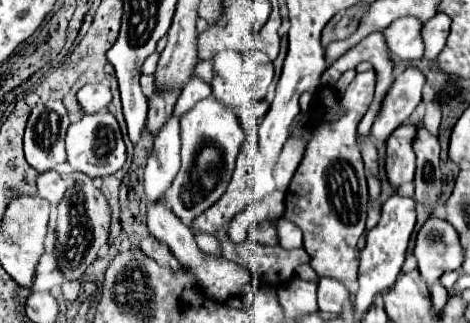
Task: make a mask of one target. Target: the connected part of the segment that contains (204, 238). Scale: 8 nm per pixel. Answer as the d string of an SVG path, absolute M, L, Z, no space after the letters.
M196 232L195 239L197 245L203 252L217 256L220 250L220 242L213 235Z

